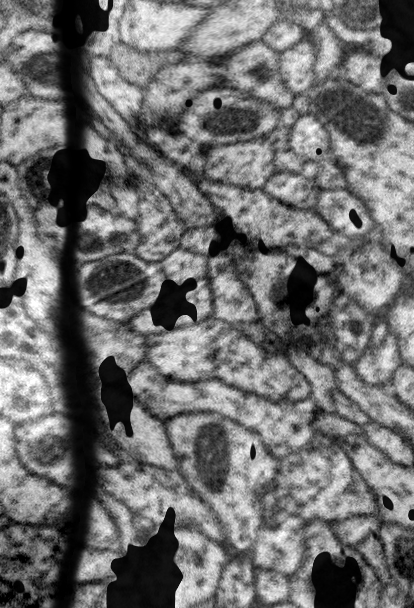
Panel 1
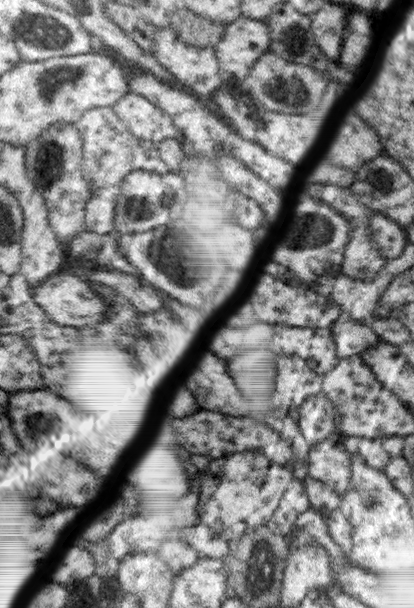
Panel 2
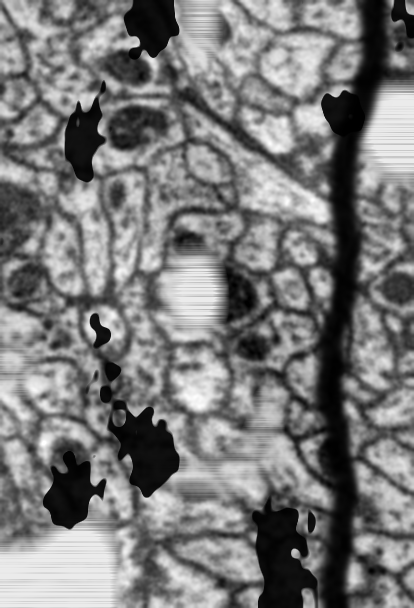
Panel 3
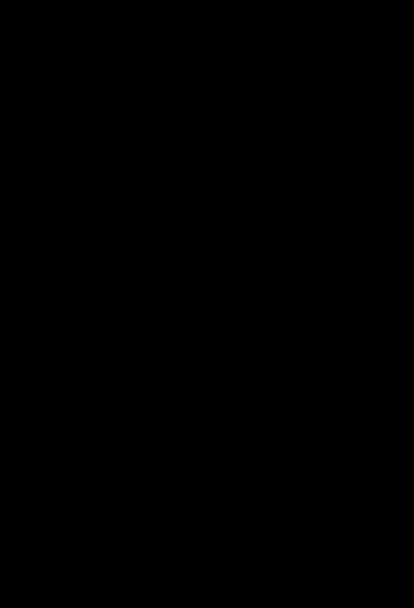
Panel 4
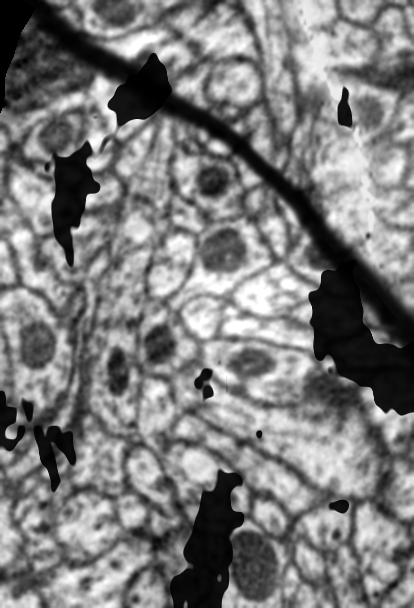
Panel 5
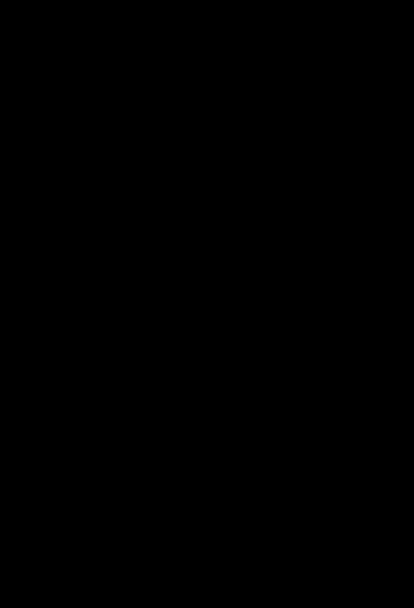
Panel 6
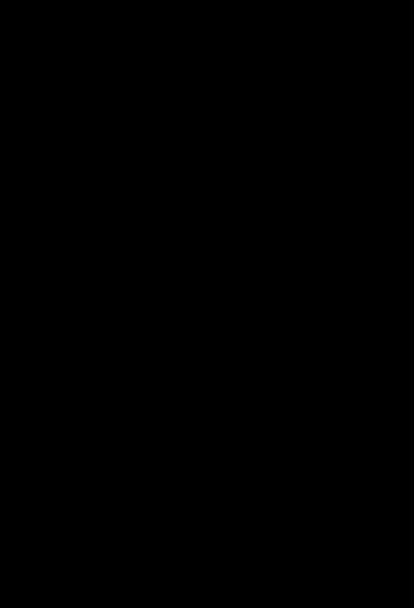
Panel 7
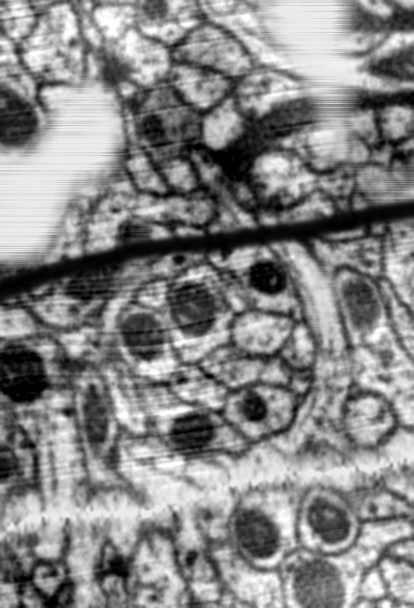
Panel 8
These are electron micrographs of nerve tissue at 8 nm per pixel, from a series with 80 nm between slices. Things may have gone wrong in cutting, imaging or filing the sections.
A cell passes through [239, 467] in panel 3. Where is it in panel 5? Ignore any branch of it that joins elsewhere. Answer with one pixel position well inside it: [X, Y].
[156, 411]

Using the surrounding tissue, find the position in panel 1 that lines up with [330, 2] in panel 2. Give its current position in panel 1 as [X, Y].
[302, 34]

